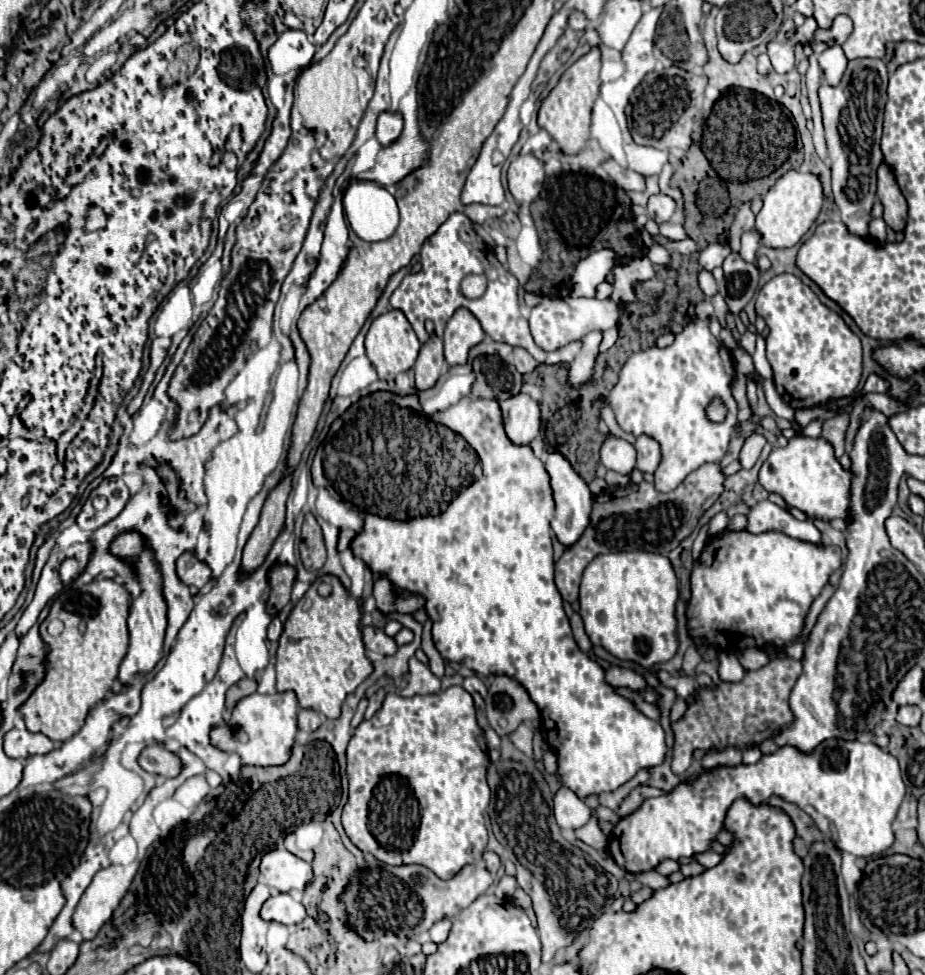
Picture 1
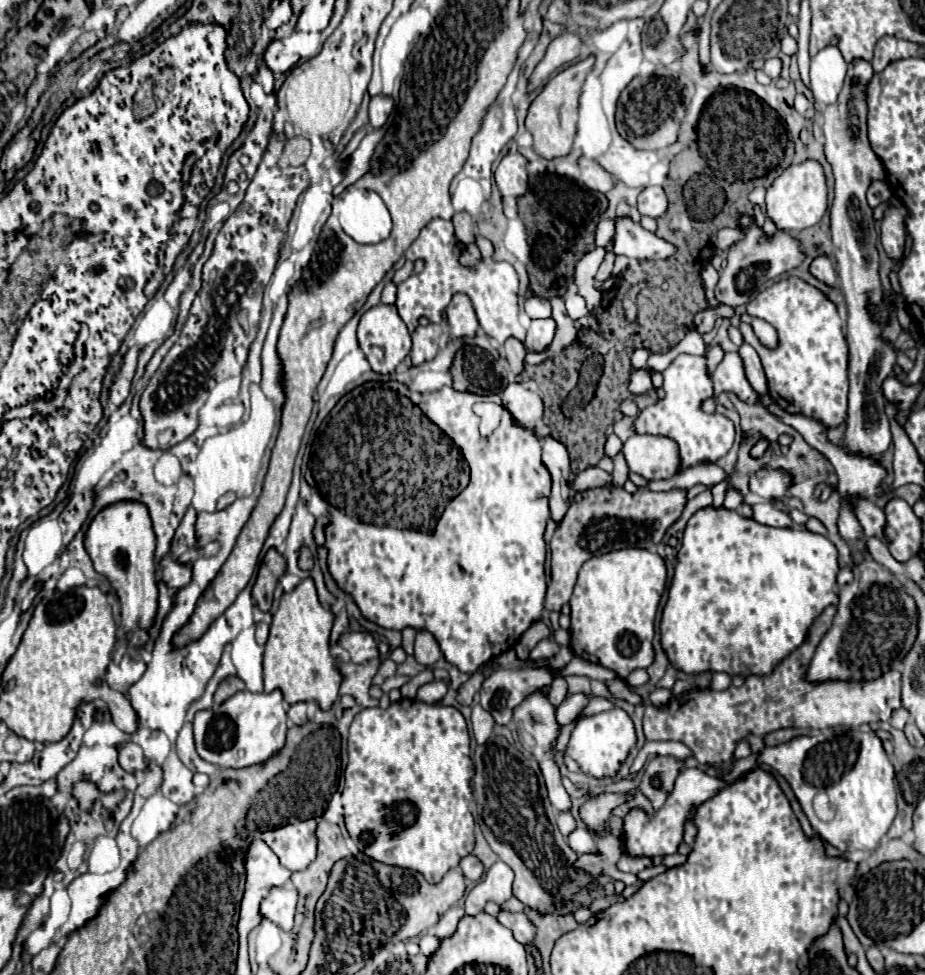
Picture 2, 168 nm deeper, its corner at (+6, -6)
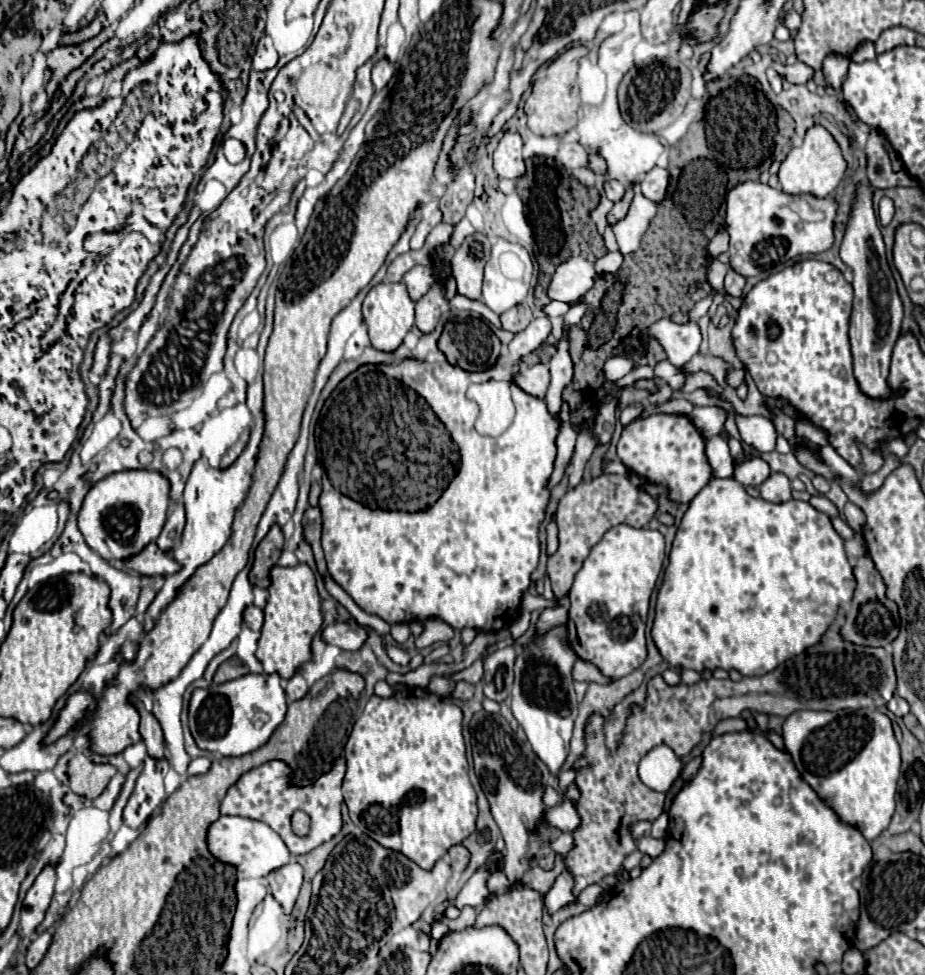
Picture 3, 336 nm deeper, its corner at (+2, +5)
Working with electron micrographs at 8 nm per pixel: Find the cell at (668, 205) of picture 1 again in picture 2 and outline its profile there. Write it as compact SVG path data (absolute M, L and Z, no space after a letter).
M648 186L640 192L638 210L642 216L660 218L666 214L666 208L668 208L668 200L666 200L666 194L660 186Z

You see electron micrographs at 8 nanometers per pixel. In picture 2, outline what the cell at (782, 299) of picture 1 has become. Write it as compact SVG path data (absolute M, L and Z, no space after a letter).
M790 276L760 292L746 308L750 316L770 322L778 332L778 346L766 348L750 324L742 322L739 327L744 342L754 346L762 360L772 400L786 412L816 418L828 428L844 422L848 404L848 344L840 330L842 322L836 306L820 290Z

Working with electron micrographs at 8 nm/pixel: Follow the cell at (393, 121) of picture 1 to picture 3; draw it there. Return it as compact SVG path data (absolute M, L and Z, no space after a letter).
M388 59L376 61L374 67L372 67L372 83L374 83L374 89L380 91L382 87L386 87L386 83L392 79L392 75L394 75L394 65Z

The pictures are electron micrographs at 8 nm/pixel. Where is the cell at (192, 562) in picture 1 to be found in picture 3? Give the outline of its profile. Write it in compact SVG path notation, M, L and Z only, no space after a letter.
M148 543L140 553L124 559L122 565L142 575L172 575L180 569L172 555L160 551L156 543Z

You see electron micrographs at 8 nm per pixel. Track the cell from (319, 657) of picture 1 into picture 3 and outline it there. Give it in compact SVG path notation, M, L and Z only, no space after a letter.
M306 563L294 567L274 565L270 571L268 599L264 607L264 625L258 639L256 657L264 665L264 673L278 673L284 679L290 679L298 665L310 661L310 641L322 627L322 609L316 589L316 579L312 569Z

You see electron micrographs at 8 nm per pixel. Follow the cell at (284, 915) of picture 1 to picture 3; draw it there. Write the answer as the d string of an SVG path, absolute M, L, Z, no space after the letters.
M292 861L292 863L288 863L280 869L274 869L268 875L268 881L270 881L270 891L272 891L274 899L282 905L282 909L286 913L292 913L298 891L302 887L302 867L300 867L300 863Z

